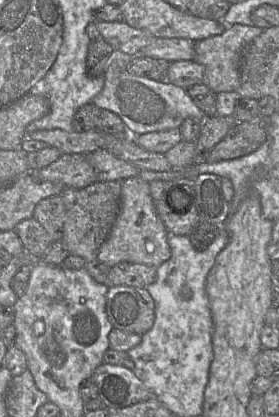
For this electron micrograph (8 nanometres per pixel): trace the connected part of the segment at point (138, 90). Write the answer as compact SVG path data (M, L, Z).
M113 50L104 72L104 87L94 98L93 105L117 114L133 135L180 128L187 118L204 124L209 117L195 105L187 90L167 81L154 81L130 74L127 66L132 58Z

